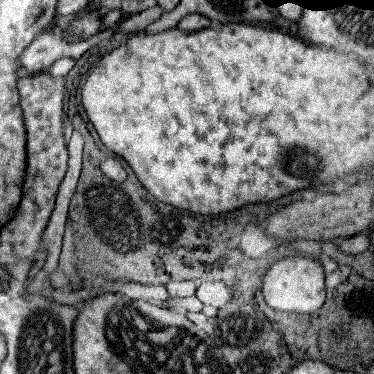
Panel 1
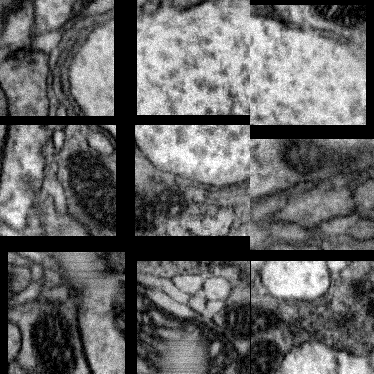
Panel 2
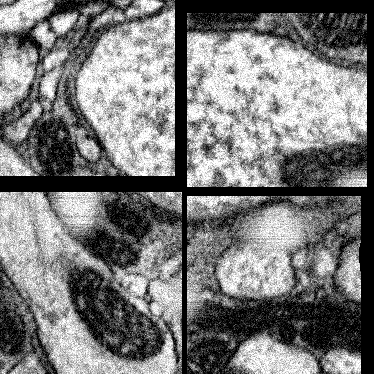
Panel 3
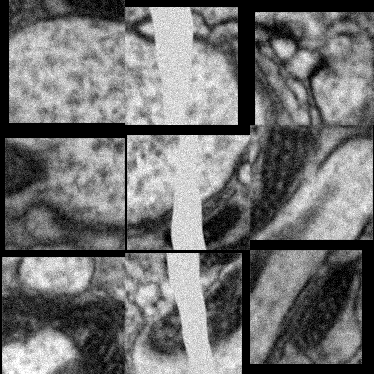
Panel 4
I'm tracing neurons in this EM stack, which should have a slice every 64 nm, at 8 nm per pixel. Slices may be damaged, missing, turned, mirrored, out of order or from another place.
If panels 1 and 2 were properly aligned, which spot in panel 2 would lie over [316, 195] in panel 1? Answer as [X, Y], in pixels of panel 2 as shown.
[311, 185]

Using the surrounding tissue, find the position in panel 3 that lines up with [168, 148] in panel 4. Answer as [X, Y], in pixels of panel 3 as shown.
[151, 125]

